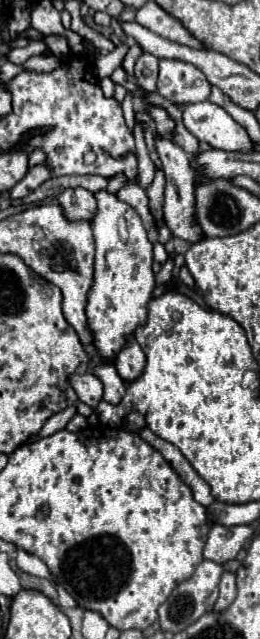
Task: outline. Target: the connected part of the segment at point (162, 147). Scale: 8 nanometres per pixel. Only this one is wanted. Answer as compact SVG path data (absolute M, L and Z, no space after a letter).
M154 134L154 146L162 160L162 170L166 172L166 192L164 192L164 220L174 236L194 244L202 238L202 230L194 220L194 170L190 168L188 154L170 138Z

